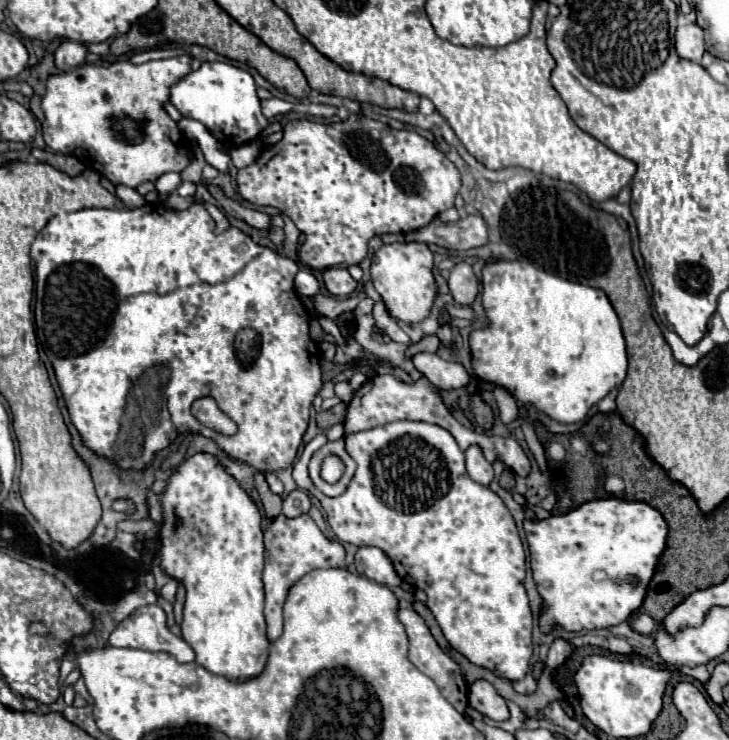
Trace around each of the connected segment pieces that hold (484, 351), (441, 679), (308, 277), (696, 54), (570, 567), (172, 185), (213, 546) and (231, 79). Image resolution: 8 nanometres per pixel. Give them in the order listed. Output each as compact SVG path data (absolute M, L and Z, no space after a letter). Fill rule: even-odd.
M494 261L494 263L486 263L484 271L482 271L482 305L484 311L490 319L490 327L488 329L480 329L480 331L472 331L470 333L470 349L472 349L472 369L478 377L502 385L504 389L508 389L516 399L520 399L522 403L532 403L536 409L544 411L546 415L550 415L552 419L560 421L560 423L576 423L582 421L586 417L586 411L600 401L602 397L606 397L614 387L622 385L626 371L628 371L628 357L626 357L626 343L624 343L624 335L620 329L620 321L618 315L614 311L614 307L610 305L606 293L602 289L594 289L582 283L574 283L568 279L562 279L558 275L546 273L544 269L538 269L536 265L528 263L528 261Z
M400 609L398 611L398 619L402 621L402 625L406 627L408 639L410 639L410 651L408 651L408 659L424 673L428 675L440 689L440 693L444 695L444 699L460 713L464 713L466 705L468 705L468 685L460 673L460 667L438 647L436 639L432 637L430 629L426 627L424 619L414 611L414 609Z
M300 269L296 273L296 279L294 279L294 285L296 285L296 291L304 297L312 297L320 291L320 283L318 279L308 271L308 269Z
M696 23L678 27L676 35L674 35L674 45L676 45L676 51L682 59L700 63L700 59L706 51L706 47L704 47L704 29L698 27Z
M618 497L592 499L564 515L548 517L544 521L524 521L524 531L530 545L532 575L542 597L542 633L550 633L556 625L564 631L590 631L616 627L628 621L646 599L648 585L656 575L656 565L668 539L668 523L658 509L644 501L624 501Z
M164 173L156 181L156 189L160 193L160 201L164 201L174 189L178 189L178 185L180 185L180 173Z
M194 453L192 457L184 459L182 465L176 467L176 471L170 475L168 485L164 493L160 495L160 505L162 505L162 527L160 527L160 569L176 579L178 583L184 585L186 589L186 603L184 603L184 621L182 621L182 639L196 651L196 663L206 667L208 671L216 675L224 675L228 679L248 679L258 675L264 669L266 657L268 657L268 639L266 639L266 621L264 621L264 585L262 585L262 569L264 569L264 541L262 541L262 515L256 507L256 503L250 499L250 495L242 489L242 485L228 473L228 469L220 463L220 459L212 453Z
M202 63L198 71L188 73L180 83L172 87L170 103L184 117L204 123L226 149L234 149L238 145L254 141L268 125L268 119L260 111L254 77L230 63Z

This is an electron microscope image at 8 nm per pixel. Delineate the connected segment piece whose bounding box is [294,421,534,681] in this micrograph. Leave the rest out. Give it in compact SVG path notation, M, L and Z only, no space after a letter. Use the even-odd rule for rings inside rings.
M396 421L396 423L388 423L382 427L372 427L366 431L358 431L354 437L344 437L344 447L346 453L356 461L356 473L352 477L352 481L348 483L346 491L340 497L326 497L322 491L318 491L308 475L308 463L312 459L312 455L326 443L324 435L316 435L302 451L300 459L294 463L294 481L302 491L310 491L320 505L326 511L326 521L330 523L332 531L336 533L336 537L342 543L352 543L356 547L364 547L364 545L374 545L384 549L384 553L390 557L390 561L394 563L396 573L402 577L402 581L410 583L416 589L426 591L428 601L426 605L430 607L430 611L434 613L444 637L450 641L450 645L454 649L458 649L462 655L466 655L472 663L486 667L490 671L494 671L498 677L508 679L508 681L518 681L528 673L530 667L530 657L532 657L532 613L530 613L530 605L528 605L528 597L526 597L526 589L524 589L524 565L526 565L526 555L524 555L524 547L522 541L518 537L518 529L516 523L510 515L510 511L506 509L506 505L502 503L502 499L488 487L472 481L470 477L466 477L466 469L464 469L464 451L458 447L456 439L442 427L438 425L430 425L430 423L418 423L418 421Z

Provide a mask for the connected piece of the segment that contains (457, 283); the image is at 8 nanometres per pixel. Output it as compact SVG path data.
M464 261L454 265L454 269L450 271L450 277L448 277L448 283L450 283L450 293L452 293L454 301L460 305L470 305L478 295L478 279L476 279L472 267Z

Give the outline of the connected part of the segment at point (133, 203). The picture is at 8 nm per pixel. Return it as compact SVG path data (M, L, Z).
M124 185L115 186L116 195L122 200L127 208L138 208L145 204L145 198L141 196L135 189Z

